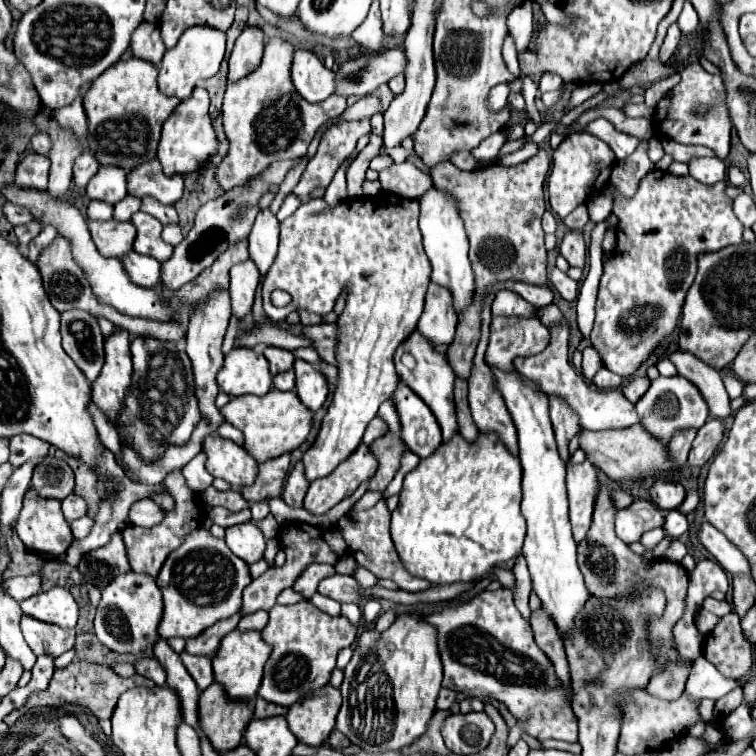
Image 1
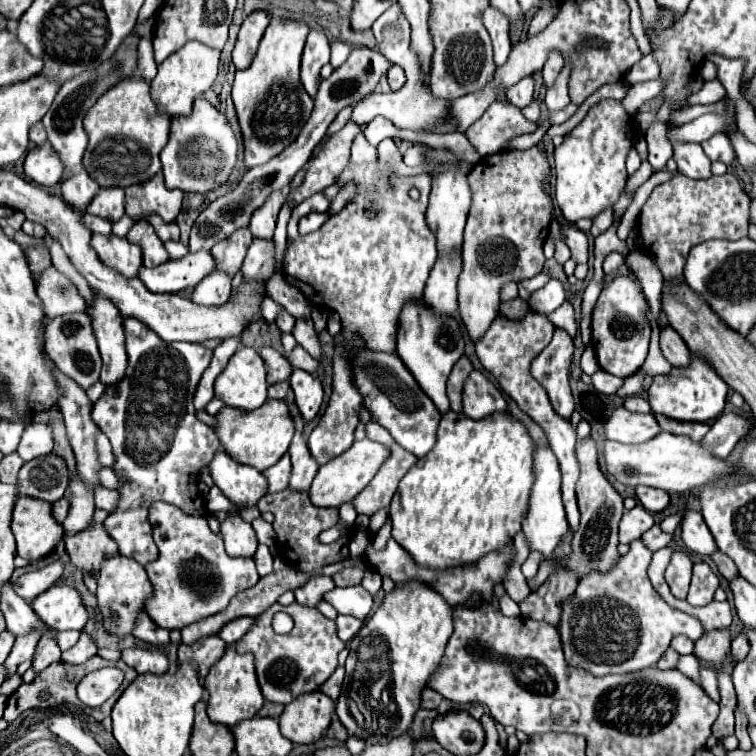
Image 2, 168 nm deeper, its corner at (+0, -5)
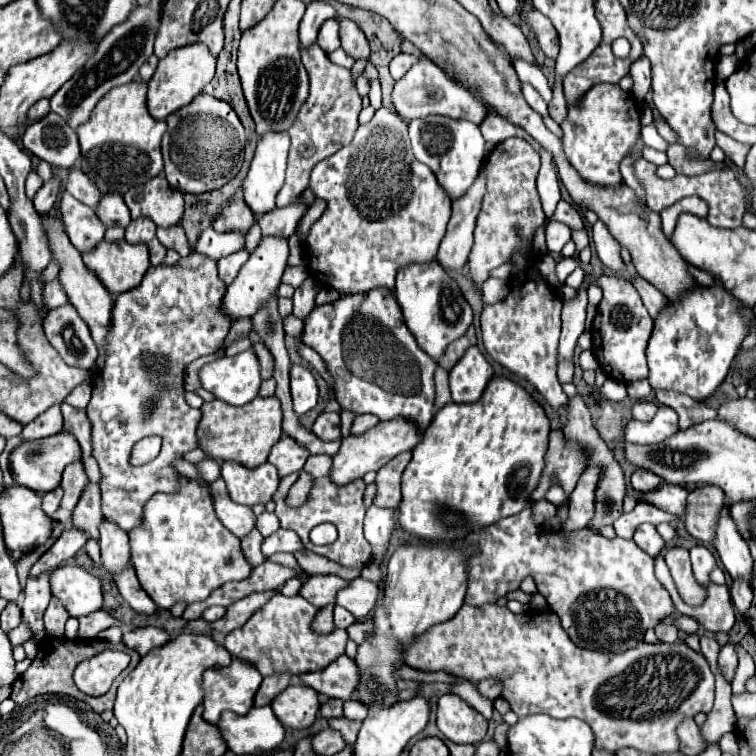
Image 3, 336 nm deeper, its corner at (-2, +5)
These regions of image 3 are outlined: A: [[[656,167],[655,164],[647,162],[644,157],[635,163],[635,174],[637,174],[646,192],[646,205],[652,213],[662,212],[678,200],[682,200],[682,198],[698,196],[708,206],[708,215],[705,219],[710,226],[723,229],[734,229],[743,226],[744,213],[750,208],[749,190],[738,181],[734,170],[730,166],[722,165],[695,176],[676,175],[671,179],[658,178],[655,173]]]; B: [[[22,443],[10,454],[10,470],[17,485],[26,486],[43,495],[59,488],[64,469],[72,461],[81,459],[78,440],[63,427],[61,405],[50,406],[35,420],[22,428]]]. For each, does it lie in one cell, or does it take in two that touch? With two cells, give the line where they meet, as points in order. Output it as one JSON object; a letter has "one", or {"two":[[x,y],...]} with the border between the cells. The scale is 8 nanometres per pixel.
{"A":"one","B":{"two":[[64,429],[45,438],[23,441]]}}

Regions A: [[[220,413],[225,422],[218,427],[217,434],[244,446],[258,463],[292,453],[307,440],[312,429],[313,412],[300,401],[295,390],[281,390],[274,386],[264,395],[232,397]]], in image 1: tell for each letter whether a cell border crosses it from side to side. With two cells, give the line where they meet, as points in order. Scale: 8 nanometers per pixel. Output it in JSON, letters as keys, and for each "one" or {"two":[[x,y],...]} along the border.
{"A":{"two":[[225,422],[229,422],[241,432],[244,445]]}}

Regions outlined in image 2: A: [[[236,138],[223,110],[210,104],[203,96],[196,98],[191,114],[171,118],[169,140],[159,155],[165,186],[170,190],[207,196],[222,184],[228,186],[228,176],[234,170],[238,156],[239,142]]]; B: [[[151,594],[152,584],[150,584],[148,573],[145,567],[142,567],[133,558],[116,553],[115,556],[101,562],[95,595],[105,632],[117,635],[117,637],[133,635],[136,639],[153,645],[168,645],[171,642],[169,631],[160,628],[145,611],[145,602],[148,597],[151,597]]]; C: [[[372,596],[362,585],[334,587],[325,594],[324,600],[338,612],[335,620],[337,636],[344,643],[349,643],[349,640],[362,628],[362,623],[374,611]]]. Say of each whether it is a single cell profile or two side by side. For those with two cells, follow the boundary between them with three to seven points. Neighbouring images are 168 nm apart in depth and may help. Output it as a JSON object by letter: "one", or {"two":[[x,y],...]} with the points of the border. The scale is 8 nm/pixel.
{"A":"one","B":{"two":[[144,609],[135,617],[131,631],[132,634]]},"C":{"two":[[338,614],[353,615],[363,622]]}}

